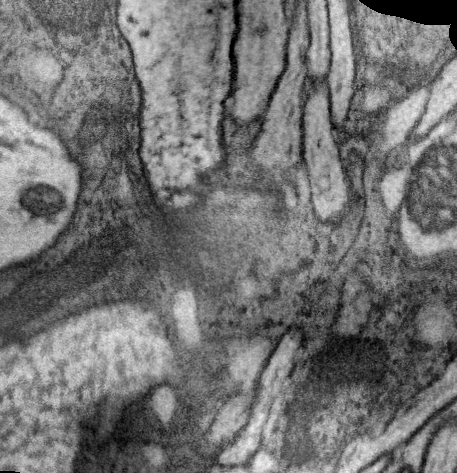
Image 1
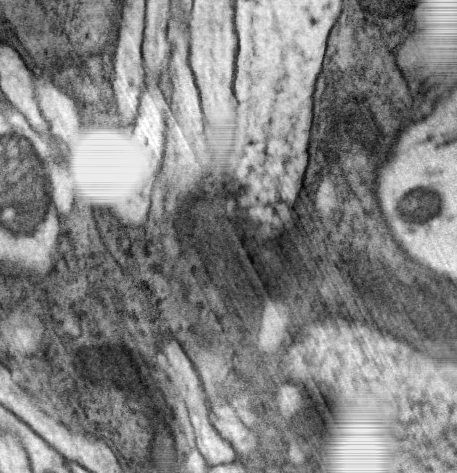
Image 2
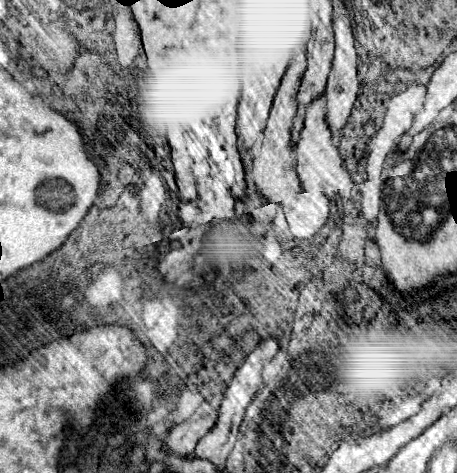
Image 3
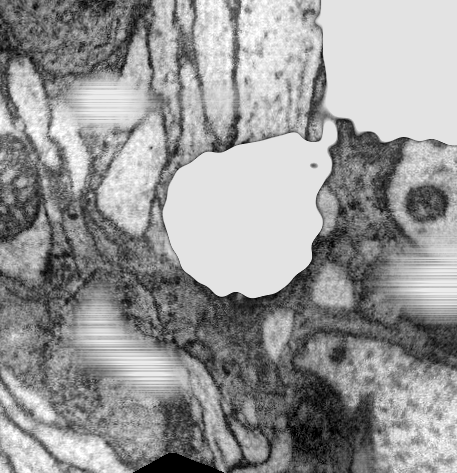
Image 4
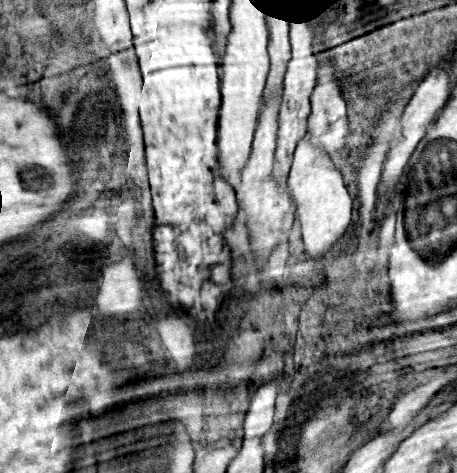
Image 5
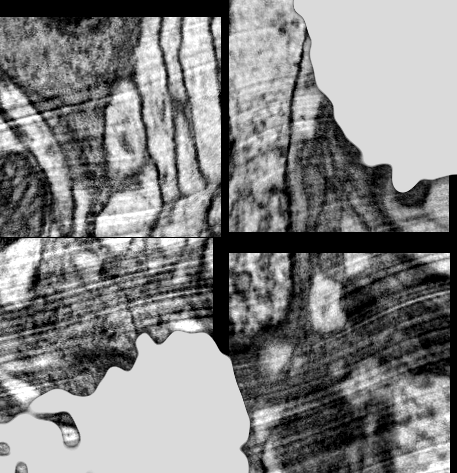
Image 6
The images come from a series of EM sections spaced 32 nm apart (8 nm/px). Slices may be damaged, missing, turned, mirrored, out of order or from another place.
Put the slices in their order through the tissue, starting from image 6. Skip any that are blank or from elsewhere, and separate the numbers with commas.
6, 5, 4, 3, 2, 1

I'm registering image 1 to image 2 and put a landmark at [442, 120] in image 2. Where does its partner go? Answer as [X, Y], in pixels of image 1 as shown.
[17, 128]

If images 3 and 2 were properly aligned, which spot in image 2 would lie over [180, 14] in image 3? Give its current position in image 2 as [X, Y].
[288, 18]

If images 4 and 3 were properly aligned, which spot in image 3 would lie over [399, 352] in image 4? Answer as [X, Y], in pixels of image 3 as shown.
[34, 359]

